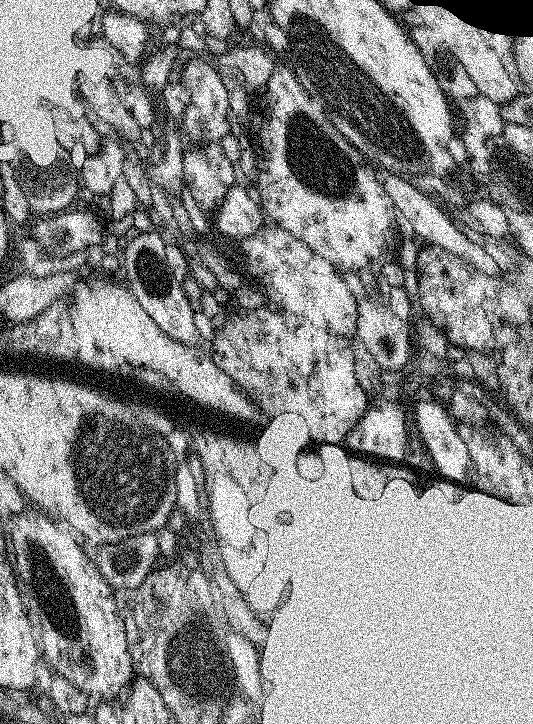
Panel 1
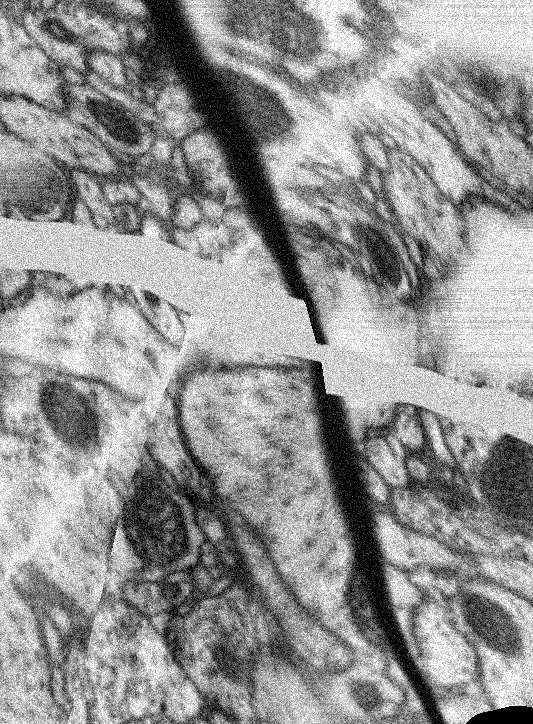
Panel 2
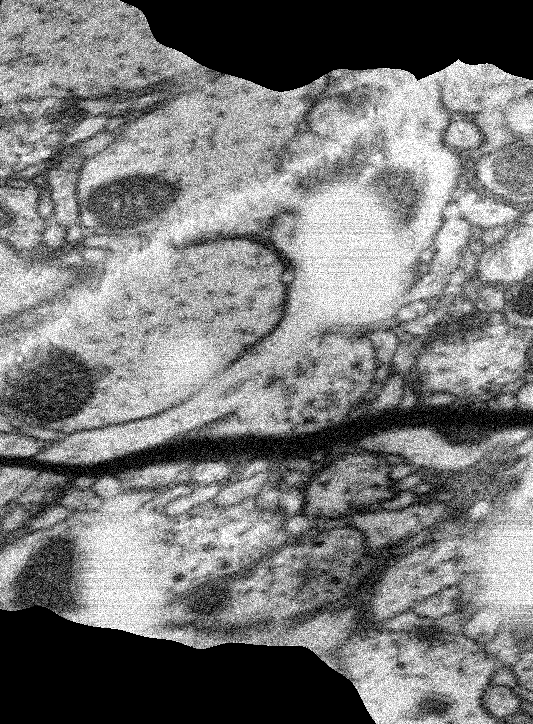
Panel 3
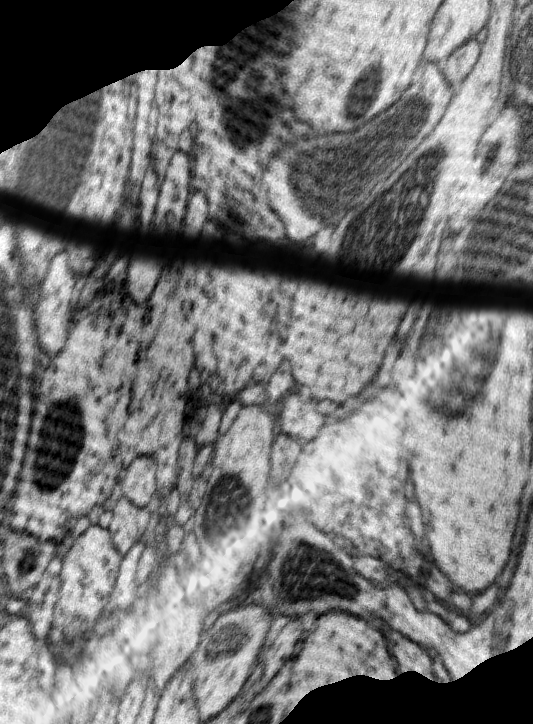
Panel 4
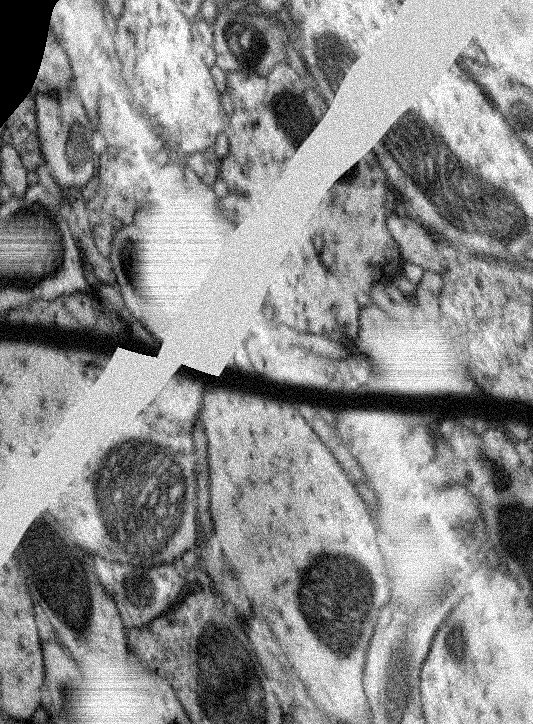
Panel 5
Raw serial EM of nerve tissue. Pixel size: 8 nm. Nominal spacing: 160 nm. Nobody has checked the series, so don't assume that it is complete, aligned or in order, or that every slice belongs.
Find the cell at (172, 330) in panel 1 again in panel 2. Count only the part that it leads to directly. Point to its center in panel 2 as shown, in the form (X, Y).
(162, 315)

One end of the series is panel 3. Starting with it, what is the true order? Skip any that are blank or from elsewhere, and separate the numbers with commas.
3, 2, 1, 4, 5

